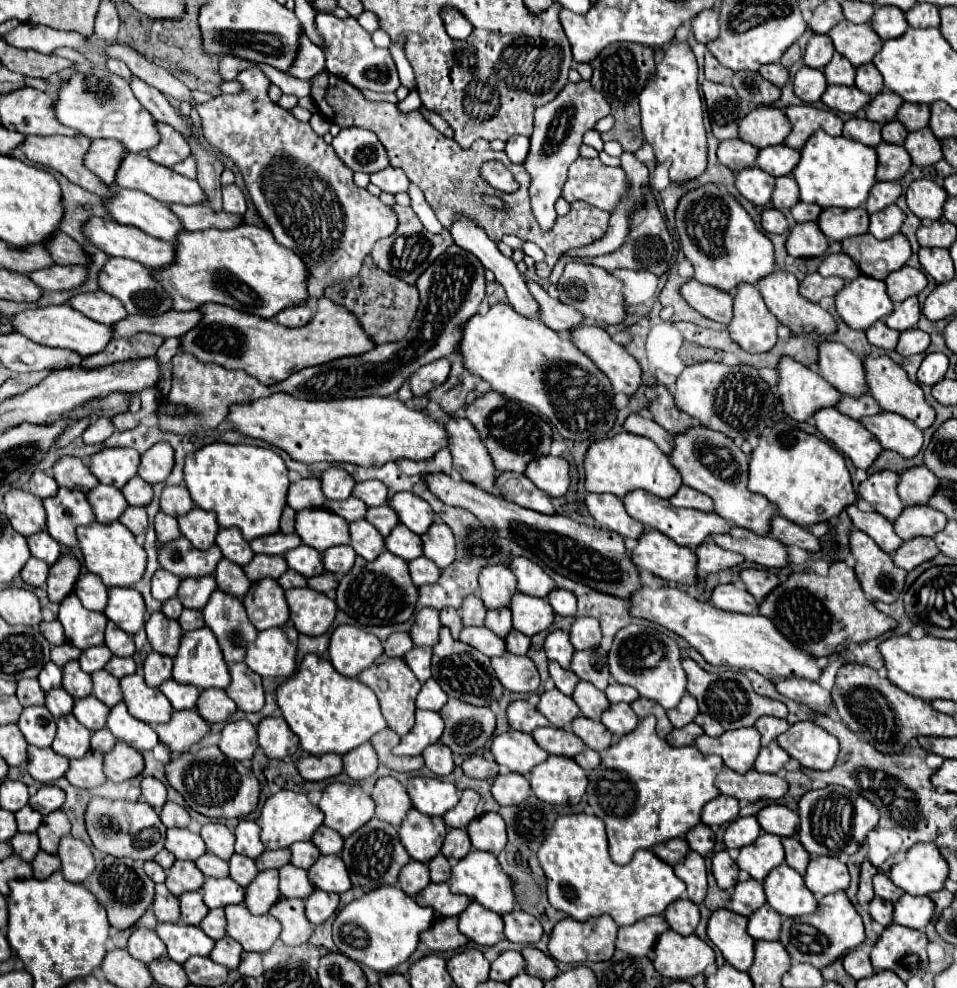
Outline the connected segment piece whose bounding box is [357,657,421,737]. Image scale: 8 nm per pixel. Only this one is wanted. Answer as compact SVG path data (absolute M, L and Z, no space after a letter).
M387 657L379 665L371 665L369 669L365 669L357 679L377 695L389 729L393 729L399 737L409 733L415 723L415 697L421 691L421 683L413 675L413 671L405 665L405 661L397 657Z

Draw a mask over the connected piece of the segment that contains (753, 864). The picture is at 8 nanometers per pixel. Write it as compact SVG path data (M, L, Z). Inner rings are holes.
M761 833L755 843L745 845L737 857L737 865L741 871L747 871L755 881L763 883L767 873L779 867L785 861L781 837Z

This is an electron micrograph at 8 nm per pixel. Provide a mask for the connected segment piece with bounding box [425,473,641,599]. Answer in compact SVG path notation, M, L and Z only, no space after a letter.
M447 473L425 475L425 483L445 505L453 505L453 507L471 511L485 527L495 529L501 537L509 537L523 549L531 551L547 567L551 567L555 573L559 573L563 577L569 577L577 583L589 585L591 589L597 589L599 593L607 593L607 595L621 597L621 599L631 597L641 587L639 569L633 565L631 555L625 549L623 537L613 531L587 527L587 525L581 525L565 515L535 513L531 509L519 507L517 503L509 503L503 497L489 495L483 489L479 489L467 481L453 479Z

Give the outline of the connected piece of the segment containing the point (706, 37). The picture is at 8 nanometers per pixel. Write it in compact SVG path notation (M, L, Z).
M717 9L701 11L691 21L691 31L693 31L695 39L699 43L703 43L703 45L707 45L709 41L715 41L717 33L719 33L719 15L717 15Z

